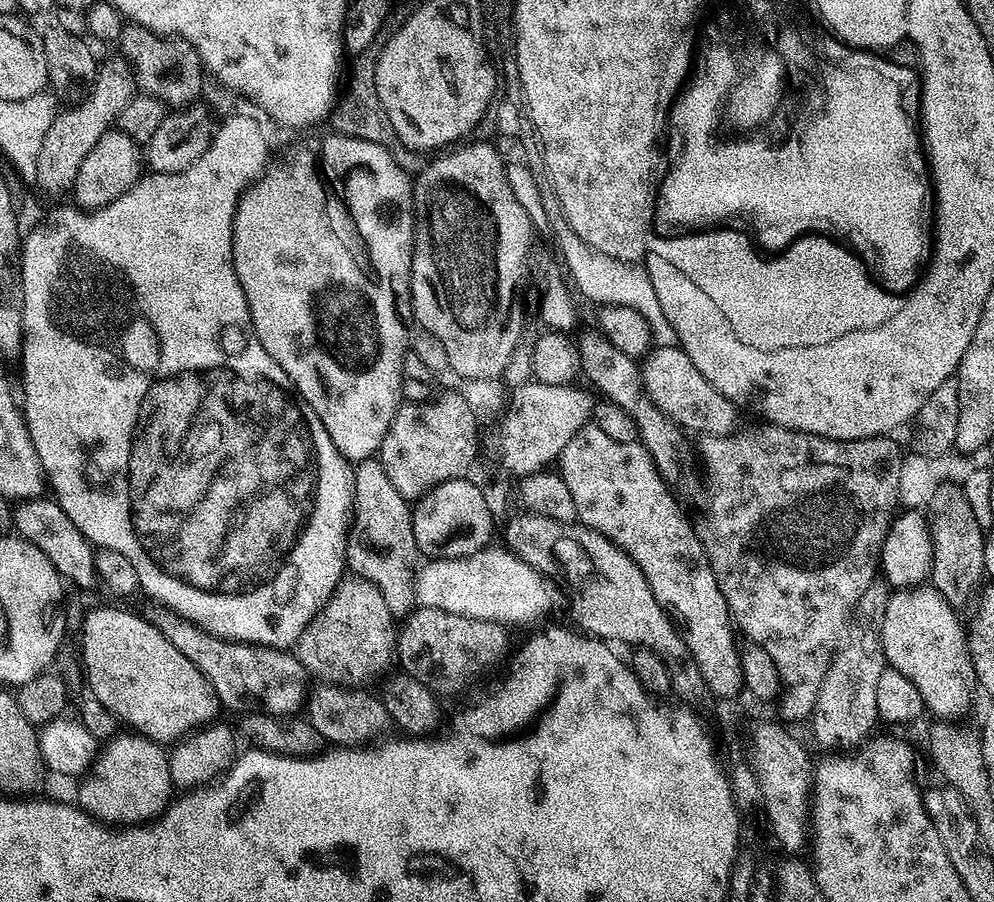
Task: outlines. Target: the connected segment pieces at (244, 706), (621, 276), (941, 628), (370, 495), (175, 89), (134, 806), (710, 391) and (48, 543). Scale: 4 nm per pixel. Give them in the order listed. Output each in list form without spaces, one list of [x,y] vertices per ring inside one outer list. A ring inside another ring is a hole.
[[[157,603],[155,607],[156,612],[143,613],[144,620],[202,670],[225,709],[229,708],[235,714],[265,712],[271,716],[291,716],[305,707],[310,676],[291,651],[252,644],[247,640],[227,640],[206,631],[193,620],[187,620],[165,604]]]
[[[585,247],[583,251],[584,257],[581,258],[580,264],[576,260],[566,264],[575,291],[580,296],[582,294],[586,299],[593,300],[598,306],[612,305],[636,310],[649,324],[660,324],[660,340],[664,340],[664,336],[668,336],[670,321],[666,319],[666,314],[662,314],[662,306],[658,303],[658,294],[654,294],[654,282],[650,282],[647,267],[639,263],[627,264],[590,247]]]
[[[917,586],[893,591],[886,599],[886,610],[880,620],[880,641],[887,667],[898,670],[898,674],[906,674],[906,678],[918,686],[918,694],[922,694],[925,709],[929,713],[933,712],[936,718],[963,717],[960,715],[972,704],[972,688],[977,687],[976,671],[968,652],[966,628],[960,625],[959,618],[958,612],[946,603],[935,588]]]
[[[379,459],[361,460],[352,473],[352,511],[348,526],[347,567],[355,575],[363,572],[390,572],[394,580],[394,596],[391,611],[401,608],[405,614],[416,604],[416,582],[414,569],[417,567],[418,549],[412,525],[412,508],[409,501],[394,490],[394,482],[386,478],[386,470]]]
[[[125,23],[118,41],[119,51],[136,73],[141,93],[163,100],[168,106],[187,106],[201,99],[206,69],[198,50],[180,36],[166,36],[141,24]]]
[[[139,734],[113,735],[97,751],[91,768],[79,781],[75,799],[89,816],[112,826],[135,826],[156,819],[174,796],[168,752],[157,741]]]
[[[679,346],[653,347],[642,362],[644,388],[662,414],[666,414],[681,429],[689,433],[701,432],[704,438],[730,436],[737,431],[737,405],[727,400],[710,381],[690,362],[690,358]]]
[[[37,498],[21,503],[14,512],[15,531],[23,538],[29,540],[58,570],[58,574],[69,585],[77,584],[80,588],[92,588],[101,583],[99,573],[96,572],[97,549],[84,537],[82,530],[70,522],[66,510],[52,498]]]

